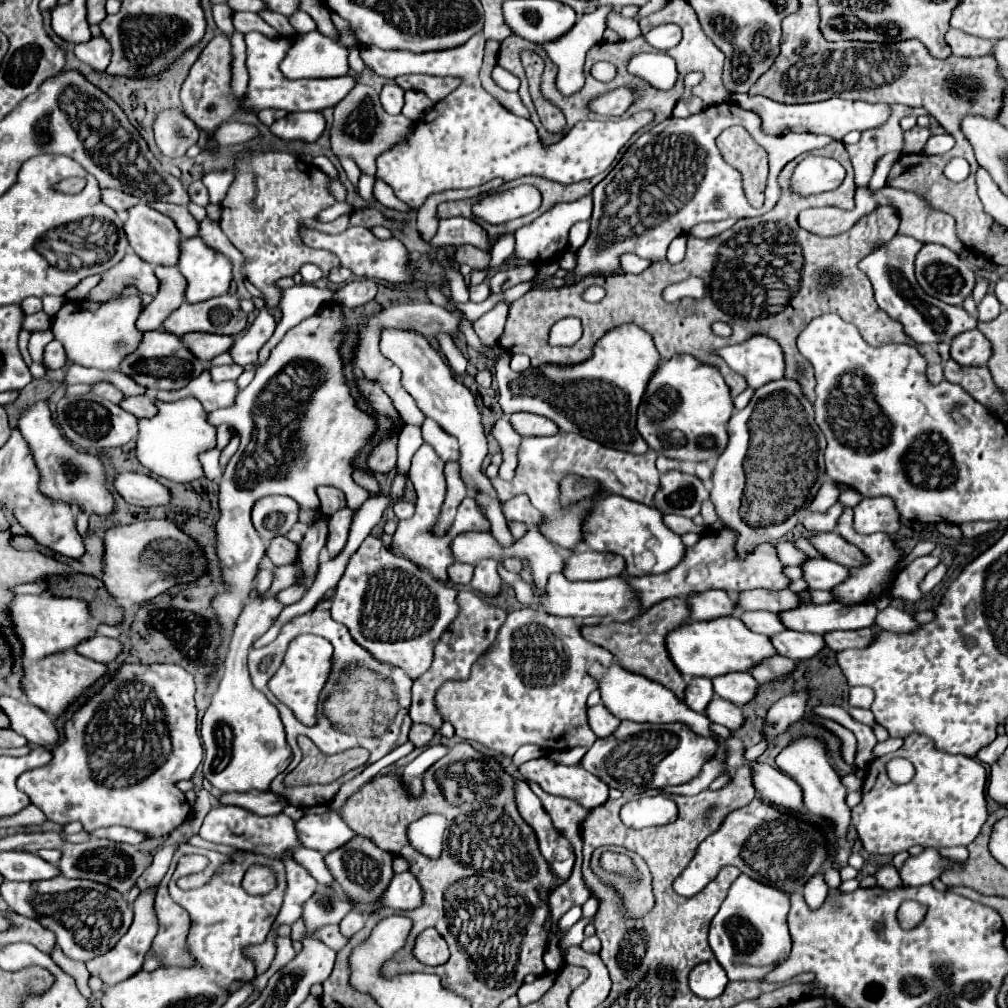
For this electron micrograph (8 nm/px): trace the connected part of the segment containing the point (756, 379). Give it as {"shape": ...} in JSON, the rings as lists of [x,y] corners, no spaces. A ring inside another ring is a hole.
{"shape":[[[754,335],[744,343],[722,347],[718,355],[746,379],[750,389],[784,377],[784,353],[768,335]]]}

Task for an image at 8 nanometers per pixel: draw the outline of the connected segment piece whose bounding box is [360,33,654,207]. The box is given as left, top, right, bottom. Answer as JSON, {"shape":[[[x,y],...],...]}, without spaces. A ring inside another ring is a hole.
{"shape":[[[476,33],[464,45],[444,51],[410,53],[406,50],[380,49],[374,45],[360,47],[364,65],[388,79],[418,73],[462,79],[456,91],[452,91],[444,101],[438,101],[428,111],[428,115],[416,121],[414,131],[404,143],[378,157],[376,177],[384,179],[394,189],[396,197],[410,207],[420,207],[430,193],[446,189],[468,189],[494,177],[512,181],[524,175],[538,175],[562,185],[592,179],[614,163],[620,149],[634,133],[654,123],[652,111],[640,111],[620,121],[580,121],[558,143],[544,145],[530,119],[510,113],[482,89],[478,71],[482,67],[484,43],[486,37]]]}

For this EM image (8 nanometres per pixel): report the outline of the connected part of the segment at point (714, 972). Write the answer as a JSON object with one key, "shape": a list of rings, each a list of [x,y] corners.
{"shape":[[[716,959],[698,963],[688,975],[688,987],[702,999],[718,997],[728,983],[728,977]]]}

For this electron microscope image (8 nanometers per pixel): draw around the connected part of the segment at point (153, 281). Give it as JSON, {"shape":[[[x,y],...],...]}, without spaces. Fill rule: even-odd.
{"shape":[[[132,253],[126,255],[118,265],[114,265],[106,275],[102,275],[102,281],[90,291],[88,299],[106,301],[110,299],[110,295],[116,295],[126,285],[136,285],[142,293],[148,293],[152,297],[156,297],[160,289],[152,265]]]}

